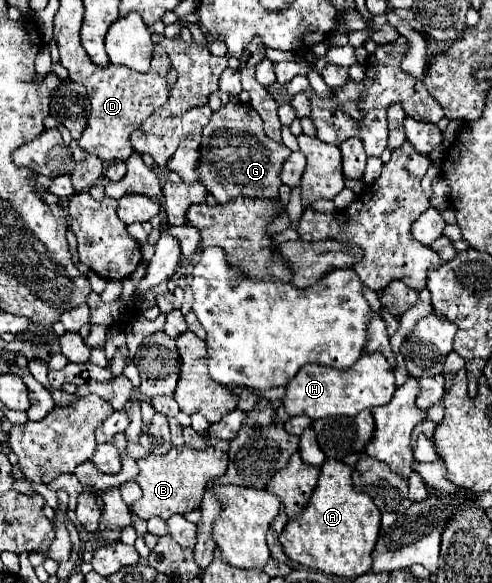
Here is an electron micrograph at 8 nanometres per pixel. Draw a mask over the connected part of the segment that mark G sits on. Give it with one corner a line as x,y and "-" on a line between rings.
227,103
213,113
209,125
203,129
199,175
207,191
225,205
237,197
251,199
277,199
281,187
281,167
291,151
263,133
259,113
251,105

